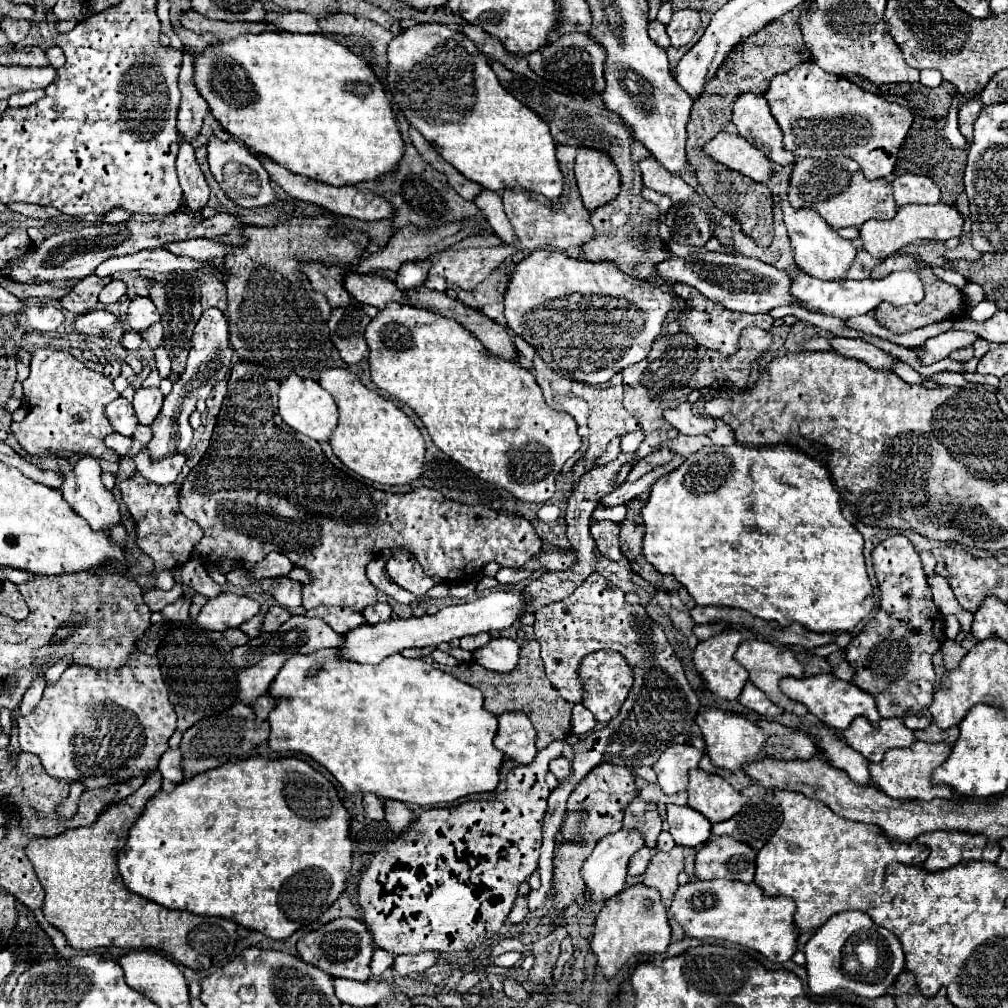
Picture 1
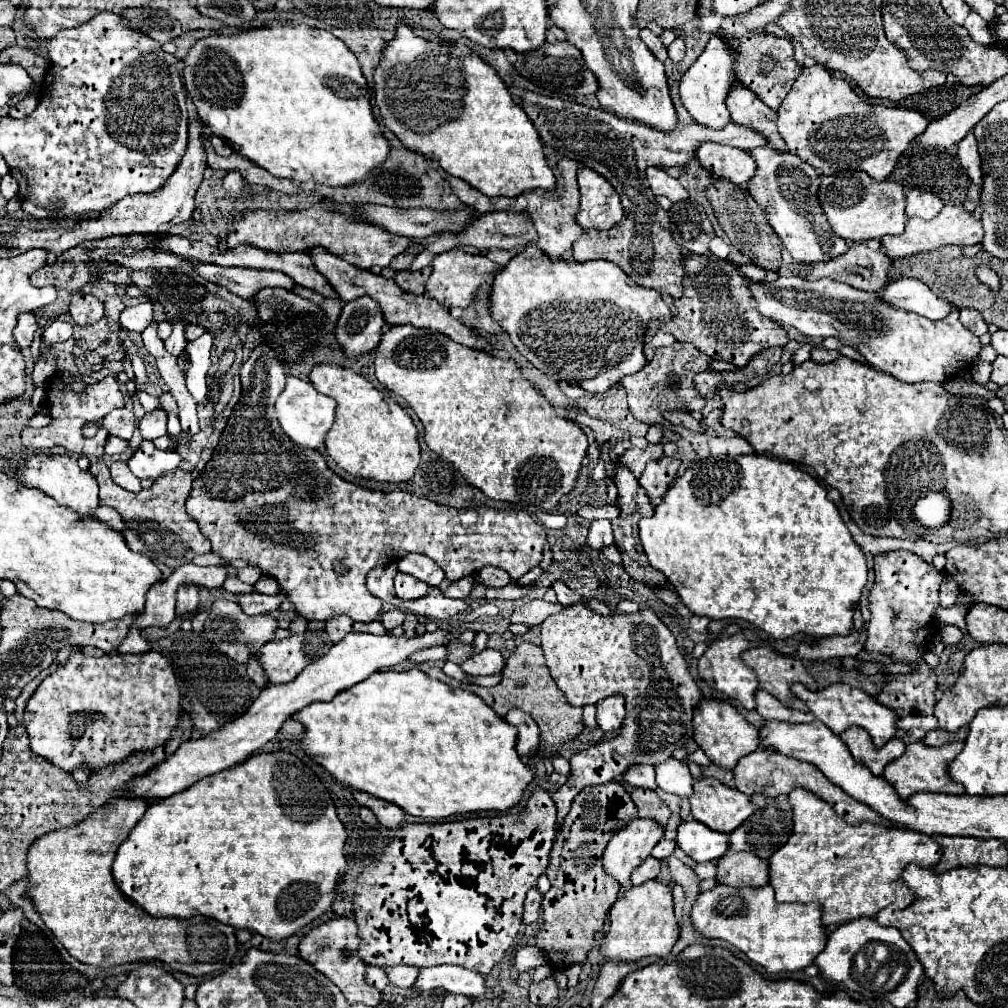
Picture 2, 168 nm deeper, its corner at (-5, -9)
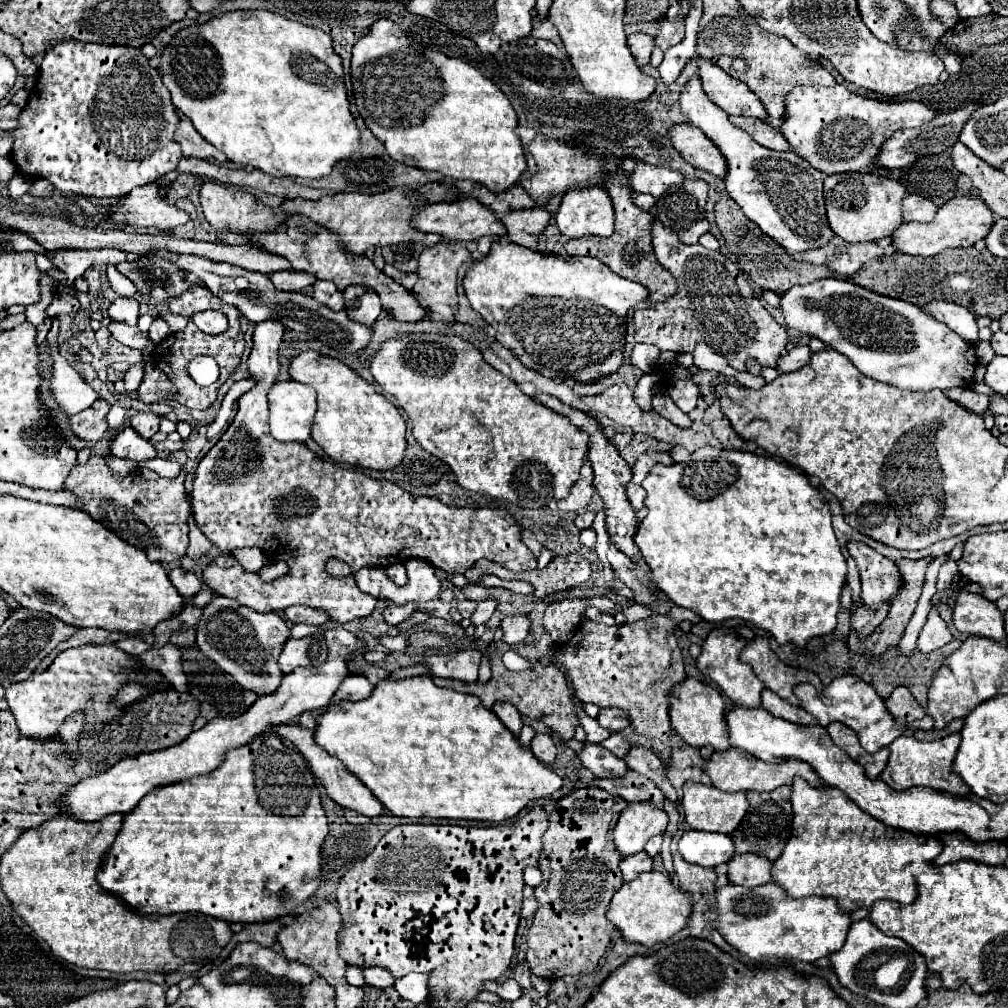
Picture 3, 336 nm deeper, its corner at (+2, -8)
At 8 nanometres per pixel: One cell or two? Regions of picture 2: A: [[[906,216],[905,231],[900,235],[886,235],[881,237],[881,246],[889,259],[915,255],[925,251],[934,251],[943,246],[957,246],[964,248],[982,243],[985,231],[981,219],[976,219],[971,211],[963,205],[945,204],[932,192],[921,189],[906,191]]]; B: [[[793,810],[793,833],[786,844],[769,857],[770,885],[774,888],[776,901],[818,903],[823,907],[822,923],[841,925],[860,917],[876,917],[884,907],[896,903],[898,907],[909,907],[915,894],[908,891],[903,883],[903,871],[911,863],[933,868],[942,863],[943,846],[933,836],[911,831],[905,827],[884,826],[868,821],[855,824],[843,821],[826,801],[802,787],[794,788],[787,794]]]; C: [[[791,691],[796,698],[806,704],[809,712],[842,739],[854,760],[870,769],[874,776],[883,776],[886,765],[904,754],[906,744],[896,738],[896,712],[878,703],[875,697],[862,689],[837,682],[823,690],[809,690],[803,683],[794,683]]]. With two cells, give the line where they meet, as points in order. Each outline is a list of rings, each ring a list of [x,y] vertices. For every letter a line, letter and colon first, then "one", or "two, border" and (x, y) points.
A: two, border (945, 204), (937, 214), (927, 220), (919, 217), (907, 218)
B: one
C: two, border (838, 735), (854, 725), (861, 726), (877, 747), (881, 747), (890, 738), (895, 738)

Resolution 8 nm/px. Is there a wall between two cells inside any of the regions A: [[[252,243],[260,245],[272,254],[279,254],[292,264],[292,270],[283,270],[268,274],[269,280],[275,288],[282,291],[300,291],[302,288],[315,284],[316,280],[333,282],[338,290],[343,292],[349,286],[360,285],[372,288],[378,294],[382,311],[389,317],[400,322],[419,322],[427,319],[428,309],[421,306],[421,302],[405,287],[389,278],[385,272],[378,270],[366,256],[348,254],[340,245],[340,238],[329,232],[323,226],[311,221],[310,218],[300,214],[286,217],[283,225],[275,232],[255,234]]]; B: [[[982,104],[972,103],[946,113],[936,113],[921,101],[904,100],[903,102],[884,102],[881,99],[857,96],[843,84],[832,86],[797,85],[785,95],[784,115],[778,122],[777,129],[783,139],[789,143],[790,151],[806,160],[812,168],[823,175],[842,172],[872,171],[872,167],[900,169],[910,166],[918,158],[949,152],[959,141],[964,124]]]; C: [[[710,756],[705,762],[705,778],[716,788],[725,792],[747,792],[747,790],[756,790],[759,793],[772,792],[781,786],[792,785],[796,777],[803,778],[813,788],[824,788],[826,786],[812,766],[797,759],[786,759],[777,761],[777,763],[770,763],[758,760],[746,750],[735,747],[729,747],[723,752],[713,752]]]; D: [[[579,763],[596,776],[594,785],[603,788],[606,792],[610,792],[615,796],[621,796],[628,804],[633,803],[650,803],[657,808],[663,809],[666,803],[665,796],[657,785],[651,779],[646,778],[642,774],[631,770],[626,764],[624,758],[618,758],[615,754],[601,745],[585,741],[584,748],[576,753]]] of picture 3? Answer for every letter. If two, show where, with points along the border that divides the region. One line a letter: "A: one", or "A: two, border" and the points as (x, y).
A: two, border (292, 269), (308, 271), (316, 279)
B: two, border (936, 114), (920, 126), (896, 131), (884, 143), (875, 157), (874, 164)
C: one
D: two, border (630, 769), (626, 774), (618, 778), (601, 777), (596, 779)

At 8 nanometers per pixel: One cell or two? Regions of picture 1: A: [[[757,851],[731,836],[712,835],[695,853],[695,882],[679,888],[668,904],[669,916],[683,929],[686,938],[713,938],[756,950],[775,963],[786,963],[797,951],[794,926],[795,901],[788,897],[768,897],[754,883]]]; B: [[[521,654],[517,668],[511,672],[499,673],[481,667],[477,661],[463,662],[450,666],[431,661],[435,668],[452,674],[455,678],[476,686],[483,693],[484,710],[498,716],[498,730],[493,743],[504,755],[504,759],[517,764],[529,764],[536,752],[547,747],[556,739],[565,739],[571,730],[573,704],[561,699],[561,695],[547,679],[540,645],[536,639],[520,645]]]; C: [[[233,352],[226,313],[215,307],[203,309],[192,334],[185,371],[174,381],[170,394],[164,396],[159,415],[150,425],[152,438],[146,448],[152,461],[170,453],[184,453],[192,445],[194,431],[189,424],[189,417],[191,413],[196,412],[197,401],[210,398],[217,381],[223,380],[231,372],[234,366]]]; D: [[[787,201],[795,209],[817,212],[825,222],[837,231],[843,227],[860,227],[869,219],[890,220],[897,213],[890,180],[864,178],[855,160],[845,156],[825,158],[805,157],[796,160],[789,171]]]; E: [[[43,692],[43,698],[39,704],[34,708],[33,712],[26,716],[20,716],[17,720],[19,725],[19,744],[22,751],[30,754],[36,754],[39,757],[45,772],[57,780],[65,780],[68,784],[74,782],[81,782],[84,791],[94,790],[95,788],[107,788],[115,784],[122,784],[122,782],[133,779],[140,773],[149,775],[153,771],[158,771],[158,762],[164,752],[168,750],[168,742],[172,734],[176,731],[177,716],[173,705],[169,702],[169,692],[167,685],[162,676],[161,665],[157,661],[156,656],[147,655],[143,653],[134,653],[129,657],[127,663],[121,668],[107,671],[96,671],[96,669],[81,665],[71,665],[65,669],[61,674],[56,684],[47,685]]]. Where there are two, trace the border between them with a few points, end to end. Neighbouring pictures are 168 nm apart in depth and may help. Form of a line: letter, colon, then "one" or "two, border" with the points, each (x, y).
A: two, border (698, 879), (725, 878), (753, 883)
B: two, border (498, 716), (510, 711), (524, 713), (535, 730), (535, 746), (538, 749)
C: one
D: one
E: one

